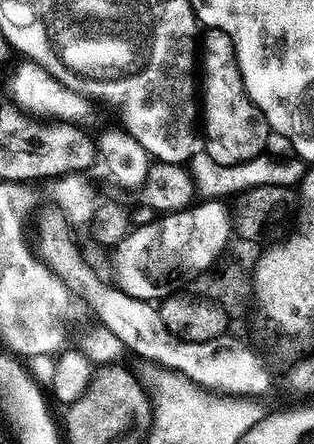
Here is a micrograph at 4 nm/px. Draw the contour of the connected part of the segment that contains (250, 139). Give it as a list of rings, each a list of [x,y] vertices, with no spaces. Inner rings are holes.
[[[203,30],[198,41],[198,65],[203,73],[202,149],[222,164],[246,163],[263,154],[270,132],[268,120],[258,111],[242,83],[234,43],[226,31]]]

